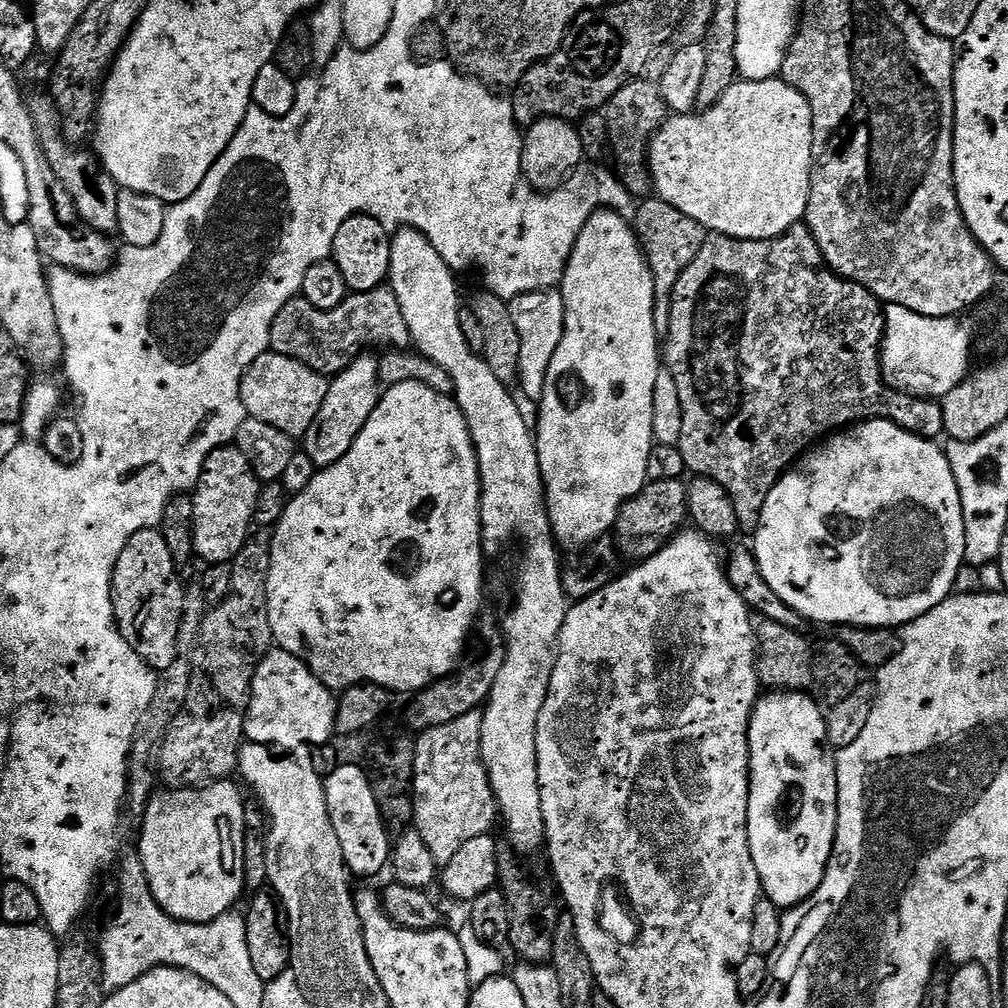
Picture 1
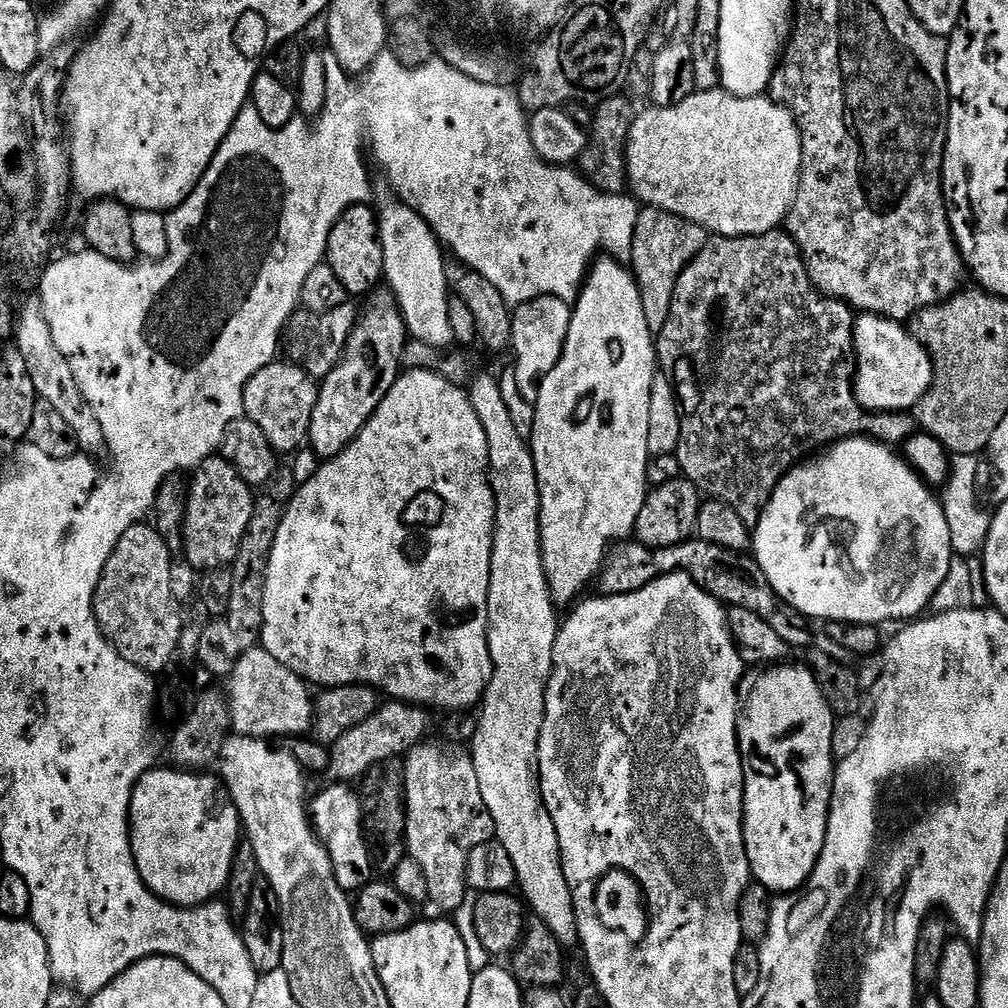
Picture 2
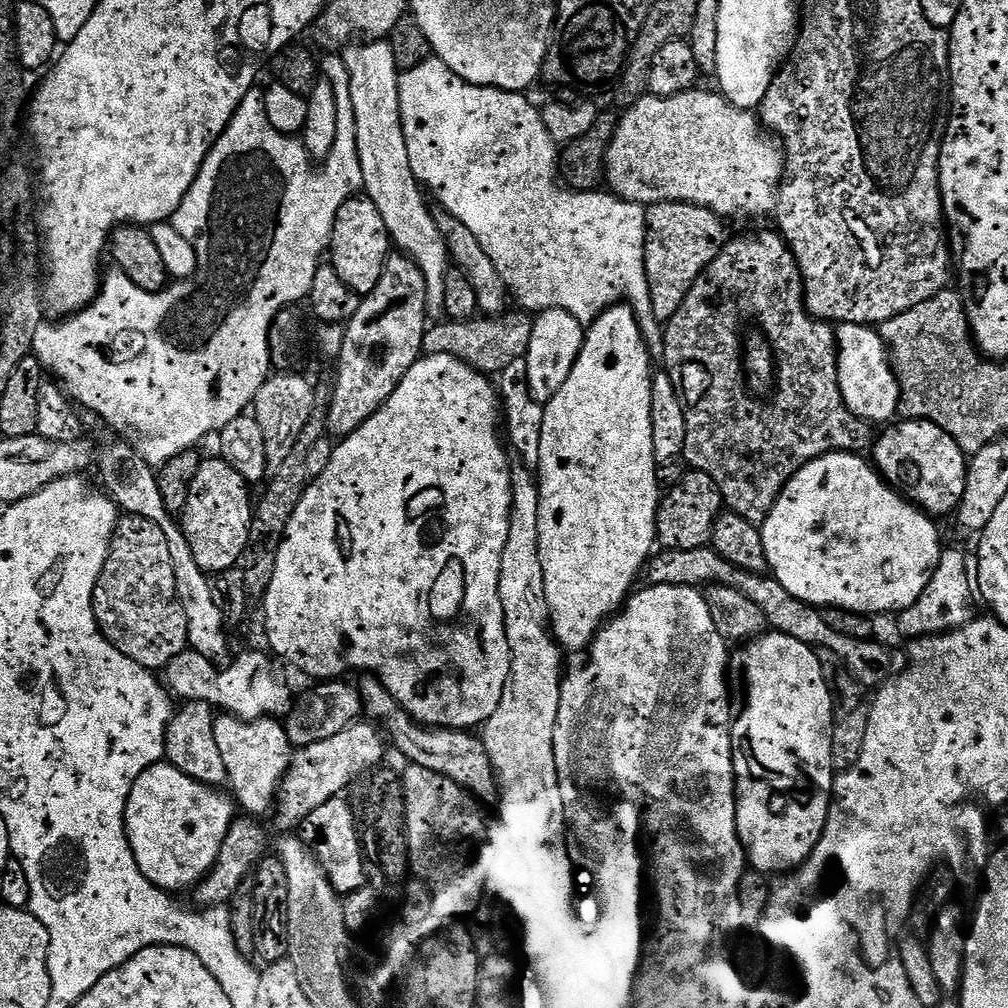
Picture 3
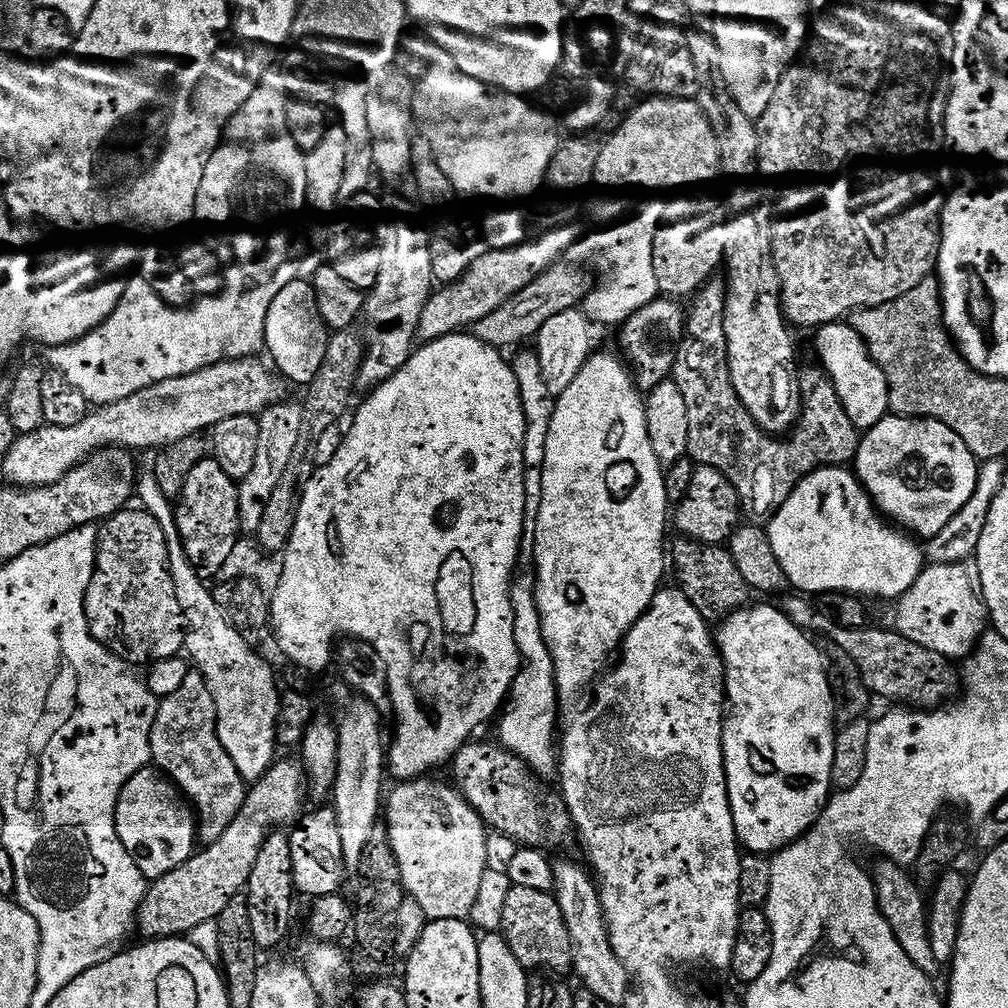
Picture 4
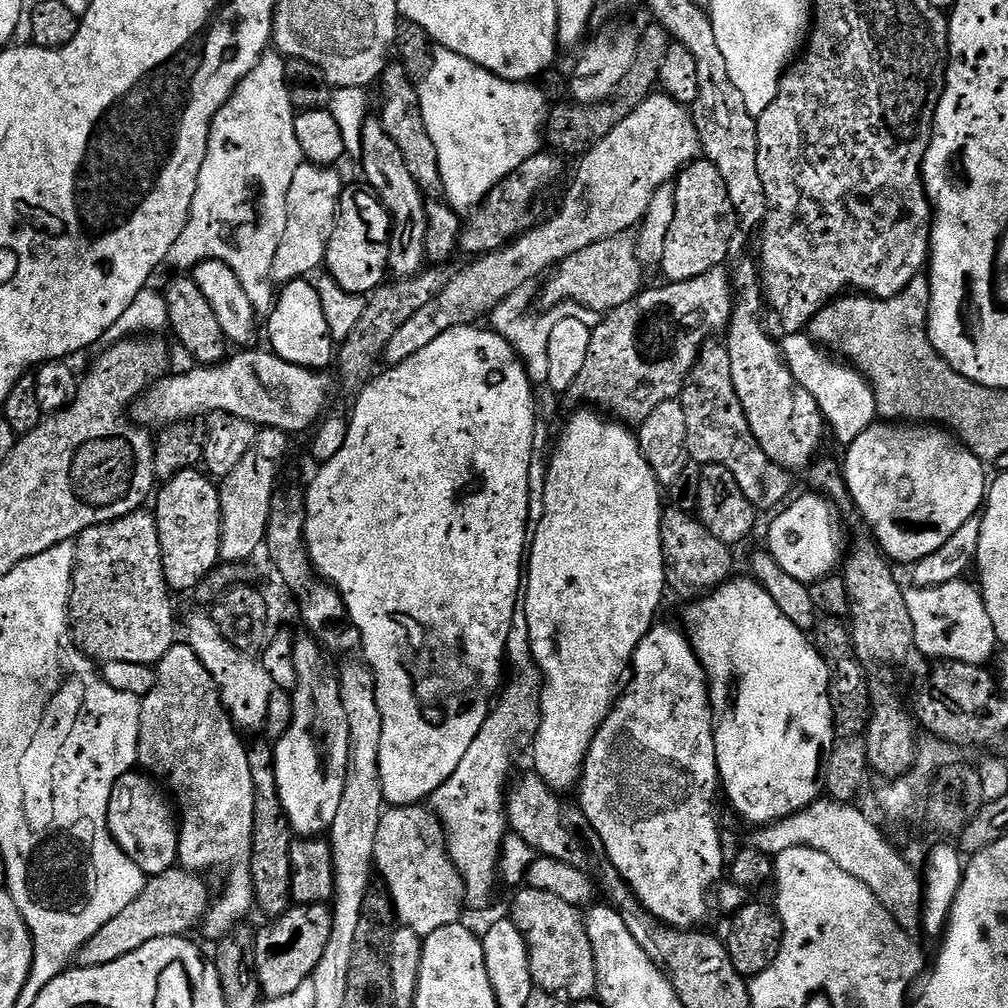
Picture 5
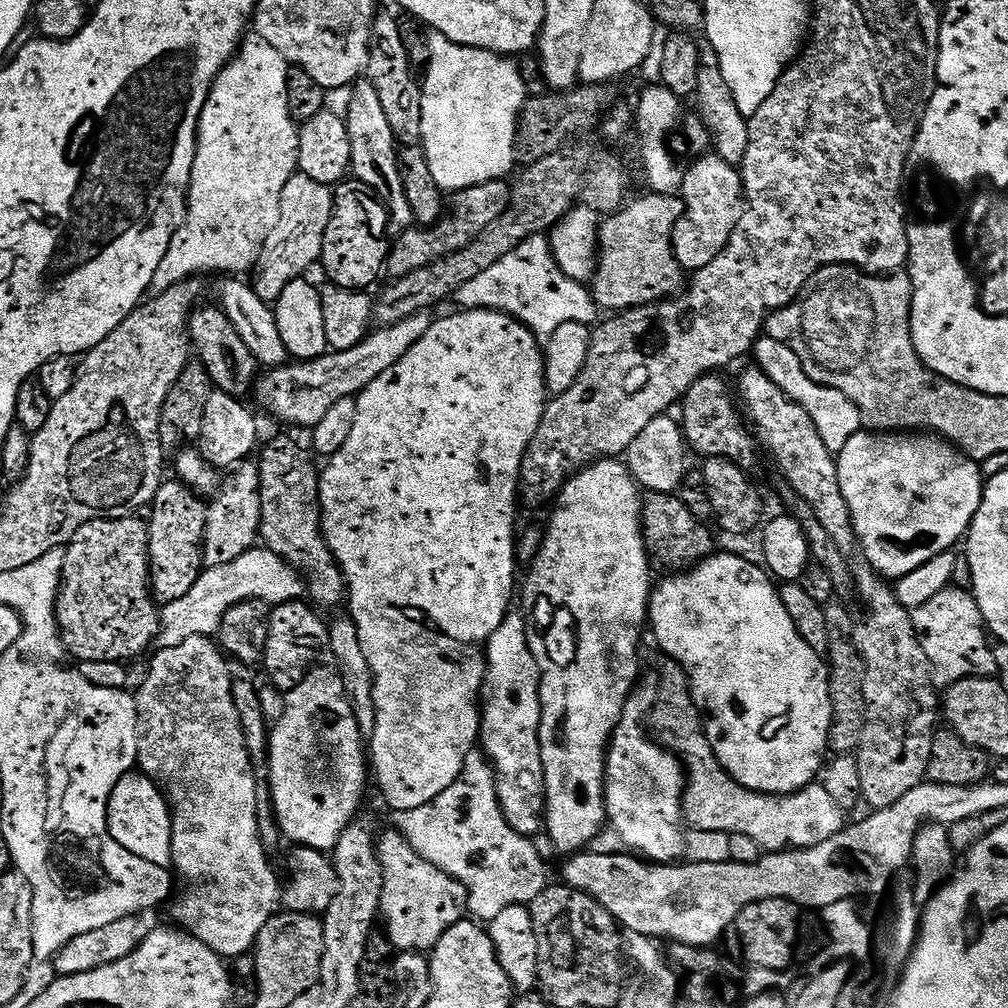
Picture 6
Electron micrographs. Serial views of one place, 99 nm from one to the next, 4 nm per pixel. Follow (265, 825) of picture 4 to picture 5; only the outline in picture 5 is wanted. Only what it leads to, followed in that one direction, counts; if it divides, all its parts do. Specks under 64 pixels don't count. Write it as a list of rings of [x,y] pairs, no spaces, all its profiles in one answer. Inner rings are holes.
[[[174,866],[162,874],[151,877],[145,883],[144,890],[118,918],[110,918],[90,942],[80,947],[75,963],[82,968],[106,966],[106,962],[118,962],[118,958],[126,958],[126,954],[134,954],[146,942],[154,942],[154,938],[187,937],[192,927],[199,925],[210,907],[208,884],[199,872],[190,872],[183,866]]]

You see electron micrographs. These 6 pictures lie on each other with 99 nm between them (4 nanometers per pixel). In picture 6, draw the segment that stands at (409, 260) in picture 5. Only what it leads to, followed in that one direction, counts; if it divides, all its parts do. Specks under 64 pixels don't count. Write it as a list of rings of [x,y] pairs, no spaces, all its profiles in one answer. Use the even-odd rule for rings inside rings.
[[[361,78],[356,81],[353,87],[353,102],[350,105],[347,117],[348,133],[350,134],[350,152],[352,154],[351,175],[360,180],[386,205],[391,223],[406,224],[413,223],[410,202],[406,198],[406,190],[402,182],[400,173],[400,154],[398,151],[398,141],[394,130],[390,130],[390,121],[386,119],[386,113],[382,107],[382,101],[378,98],[378,90],[374,90],[372,81],[367,78]]]

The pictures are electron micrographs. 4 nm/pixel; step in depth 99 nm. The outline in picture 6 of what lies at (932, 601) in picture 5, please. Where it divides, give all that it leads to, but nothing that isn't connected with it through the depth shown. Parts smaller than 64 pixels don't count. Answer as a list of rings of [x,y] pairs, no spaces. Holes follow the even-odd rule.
[[[955,586],[946,587],[934,594],[930,602],[911,609],[911,614],[922,650],[926,650],[926,658],[932,663],[939,679],[941,676],[944,682],[951,682],[971,676],[997,675],[990,633],[971,591]]]

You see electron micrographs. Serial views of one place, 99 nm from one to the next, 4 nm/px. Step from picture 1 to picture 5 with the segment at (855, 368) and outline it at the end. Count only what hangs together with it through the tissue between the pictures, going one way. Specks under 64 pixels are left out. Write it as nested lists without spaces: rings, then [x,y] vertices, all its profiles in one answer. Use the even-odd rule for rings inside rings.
[[[709,343],[701,351],[700,359],[684,385],[682,403],[686,410],[688,455],[697,465],[717,464],[730,470],[749,500],[756,502],[761,496],[765,506],[772,508],[787,494],[788,488],[780,484],[775,471],[768,472],[770,461],[766,454],[760,449],[756,439],[751,434],[746,434],[744,411],[734,390],[728,349],[723,343],[716,343]],[[760,488],[764,489],[760,492]]]

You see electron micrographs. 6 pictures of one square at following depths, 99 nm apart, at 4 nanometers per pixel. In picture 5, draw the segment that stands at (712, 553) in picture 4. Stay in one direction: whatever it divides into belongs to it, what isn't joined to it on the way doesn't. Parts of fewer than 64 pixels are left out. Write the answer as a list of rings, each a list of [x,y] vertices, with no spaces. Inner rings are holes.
[[[665,507],[660,517],[660,529],[666,584],[671,591],[673,588],[684,602],[695,602],[728,583],[733,575],[733,549],[714,538],[714,534],[710,534],[710,530],[706,530],[704,523],[693,513],[691,516],[680,508]]]

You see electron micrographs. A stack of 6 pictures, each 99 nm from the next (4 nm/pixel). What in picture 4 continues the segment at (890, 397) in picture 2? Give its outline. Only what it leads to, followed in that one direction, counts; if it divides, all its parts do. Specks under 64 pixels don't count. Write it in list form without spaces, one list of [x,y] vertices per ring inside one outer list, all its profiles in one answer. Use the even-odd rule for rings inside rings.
[[[849,323],[823,324],[815,333],[819,367],[828,373],[850,422],[867,430],[889,415],[886,374],[870,358],[867,346]]]

